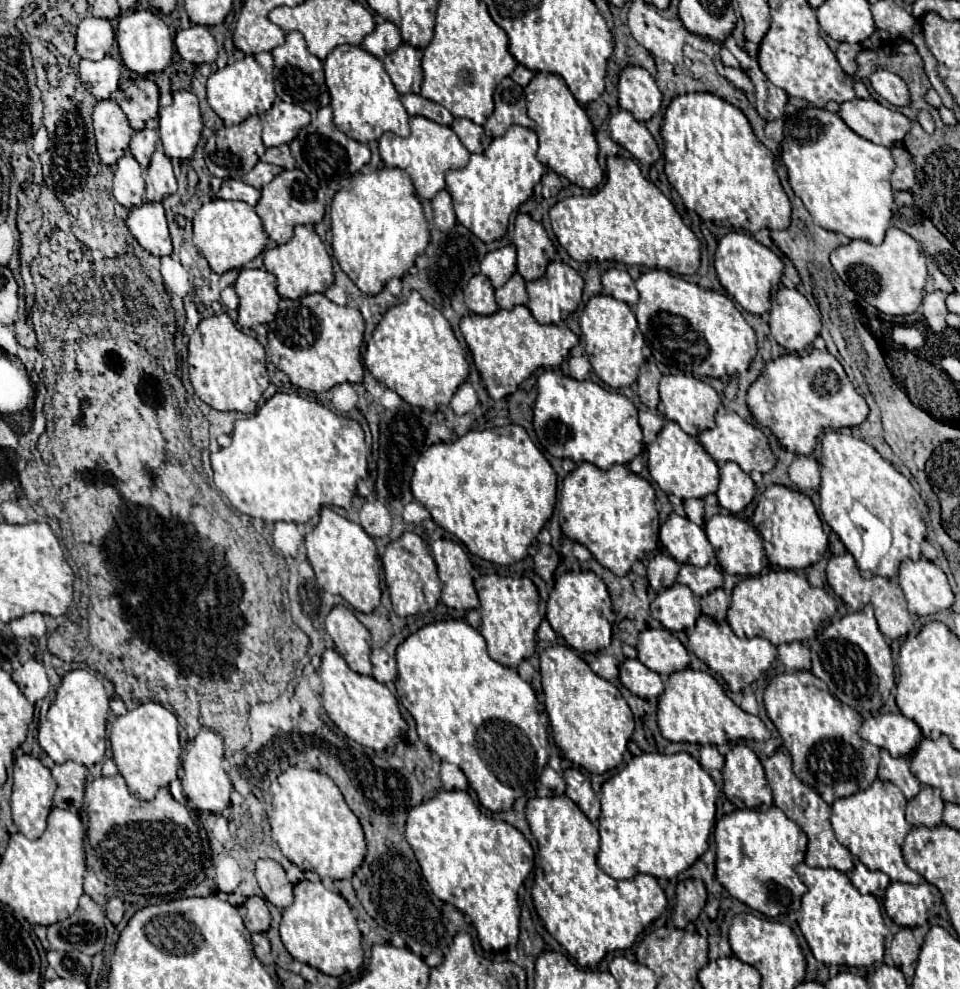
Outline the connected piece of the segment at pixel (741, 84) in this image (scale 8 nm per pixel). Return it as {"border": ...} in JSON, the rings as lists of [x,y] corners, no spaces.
{"border":[[[714,57],[714,65],[716,65],[716,69],[718,69],[718,73],[720,73],[722,77],[726,77],[728,81],[732,81],[732,83],[734,83],[738,89],[742,89],[744,93],[752,93],[752,91],[754,91],[750,77],[748,77],[742,69],[726,67],[718,57]]]}

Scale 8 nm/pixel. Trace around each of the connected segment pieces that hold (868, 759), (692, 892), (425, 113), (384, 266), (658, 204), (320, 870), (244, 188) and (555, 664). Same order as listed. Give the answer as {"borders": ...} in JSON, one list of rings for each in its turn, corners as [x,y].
{"borders":[[[[810,671],[776,675],[766,687],[764,707],[792,755],[796,777],[816,789],[828,805],[872,785],[880,763],[880,749],[860,739],[860,713],[838,703],[822,679]]],[[[684,879],[676,887],[676,907],[672,921],[676,927],[684,929],[694,923],[706,903],[706,887],[700,879]]],[[[406,93],[402,95],[402,103],[408,111],[408,115],[422,115],[422,117],[428,117],[440,125],[450,125],[454,121],[452,113],[448,109],[444,109],[442,105],[434,103],[434,101],[428,101],[424,99],[422,95],[416,95],[416,93]]],[[[398,167],[356,173],[332,199],[332,251],[342,271],[366,295],[376,295],[392,277],[402,277],[430,241],[428,221],[412,179]]],[[[608,157],[606,183],[596,193],[572,195],[550,209],[556,239],[576,261],[618,261],[692,275],[700,267],[700,241],[674,209],[668,197],[650,183],[638,163],[626,157]]],[[[290,765],[270,787],[272,793],[272,839],[302,871],[316,871],[320,877],[350,879],[362,865],[366,841],[358,817],[346,805],[338,785],[330,777]]],[[[226,179],[226,181],[222,181],[218,197],[226,199],[226,201],[244,201],[254,207],[260,199],[260,191],[242,183],[240,179]]],[[[550,645],[540,653],[540,675],[550,732],[562,755],[590,773],[604,773],[618,767],[634,733],[632,711],[620,691],[598,677],[568,645]]]]}

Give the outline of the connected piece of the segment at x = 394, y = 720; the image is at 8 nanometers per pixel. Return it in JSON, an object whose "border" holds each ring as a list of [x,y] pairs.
{"border":[[[326,649],[322,653],[322,667],[318,669],[322,679],[322,705],[336,727],[356,743],[370,747],[374,751],[386,749],[402,731],[406,731],[406,721],[398,709],[398,699],[390,689],[378,683],[374,677],[360,675],[352,671],[340,653]]]}

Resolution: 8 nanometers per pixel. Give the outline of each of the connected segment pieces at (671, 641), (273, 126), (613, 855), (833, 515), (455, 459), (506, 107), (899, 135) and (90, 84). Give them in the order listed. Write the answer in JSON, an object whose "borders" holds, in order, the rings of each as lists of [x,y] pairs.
{"borders":[[[[647,628],[640,633],[636,645],[638,659],[652,671],[660,675],[670,675],[688,667],[690,657],[686,647],[668,629]]],[[[276,99],[274,105],[266,111],[262,141],[266,147],[278,147],[290,143],[298,135],[298,131],[306,127],[310,121],[310,113],[304,111],[302,107]]],[[[645,753],[634,756],[632,761],[618,771],[612,779],[608,779],[602,789],[600,789],[601,813],[598,819],[598,831],[600,835],[600,851],[598,853],[598,865],[604,873],[608,873],[614,879],[632,879],[638,873],[646,873],[652,875],[656,879],[674,879],[678,877],[682,871],[686,871],[698,857],[702,857],[709,847],[709,837],[712,832],[712,827],[716,823],[716,801],[718,798],[719,789],[712,781],[712,777],[700,767],[700,763],[688,755],[688,753],[674,753],[674,755],[666,755],[666,753]]],[[[826,431],[824,439],[822,439],[822,457],[820,457],[820,467],[822,467],[822,485],[820,485],[820,515],[825,523],[832,527],[832,531],[840,537],[840,541],[846,545],[846,549],[856,555],[856,547],[850,547],[850,541],[856,537],[850,537],[850,523],[848,523],[848,509],[852,507],[854,501],[860,501],[864,507],[870,509],[870,513],[874,513],[882,523],[886,523],[886,527],[892,531],[892,547],[890,551],[880,559],[878,565],[878,573],[886,579],[896,579],[898,575],[898,565],[902,559],[912,559],[918,561],[920,559],[920,547],[922,541],[926,537],[926,523],[924,523],[924,515],[926,515],[926,503],[922,501],[922,497],[918,495],[918,491],[910,485],[910,481],[892,467],[890,461],[886,461],[872,445],[864,443],[858,437],[852,435],[844,435],[838,431]]],[[[520,425],[468,431],[454,443],[428,447],[414,467],[410,487],[442,529],[460,539],[470,553],[498,565],[510,565],[528,555],[528,547],[546,525],[556,503],[556,473]]],[[[506,77],[494,91],[494,113],[484,123],[484,131],[490,139],[506,133],[510,125],[524,125],[534,129],[536,123],[526,115],[524,89]]],[[[874,99],[842,103],[840,117],[854,133],[884,147],[902,145],[904,135],[910,131],[910,121],[900,111],[888,109]]],[[[106,55],[102,61],[80,61],[80,81],[82,85],[98,99],[110,99],[118,89],[120,79],[120,63]]]]}

